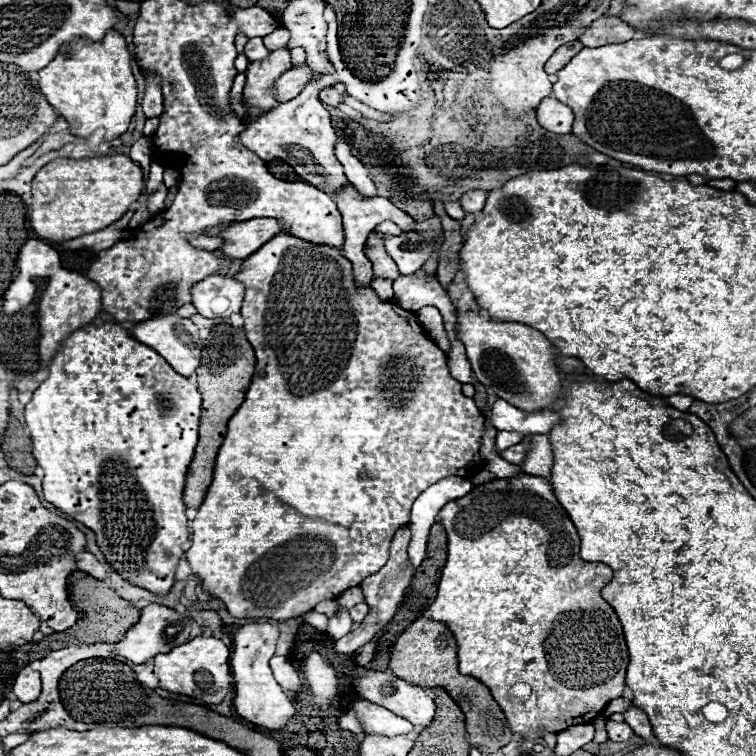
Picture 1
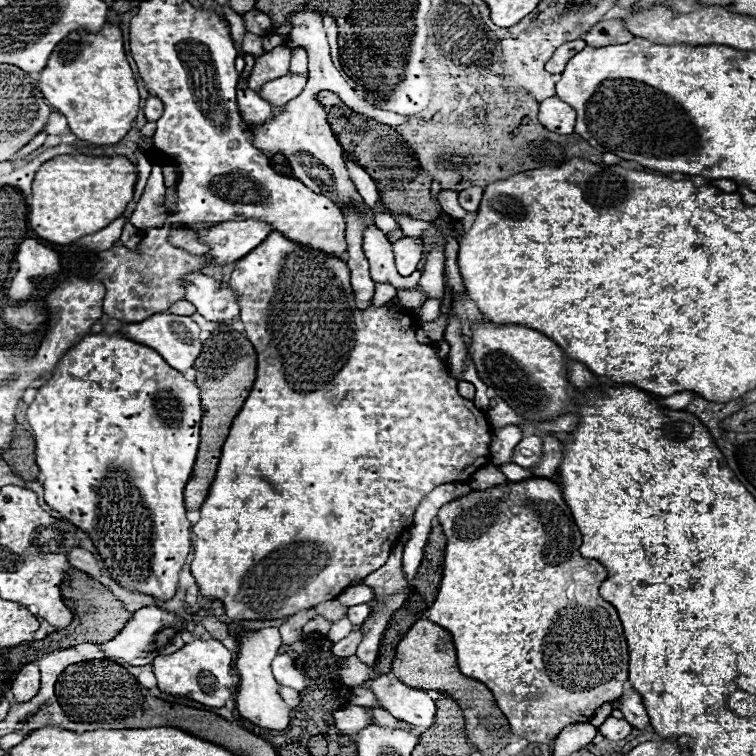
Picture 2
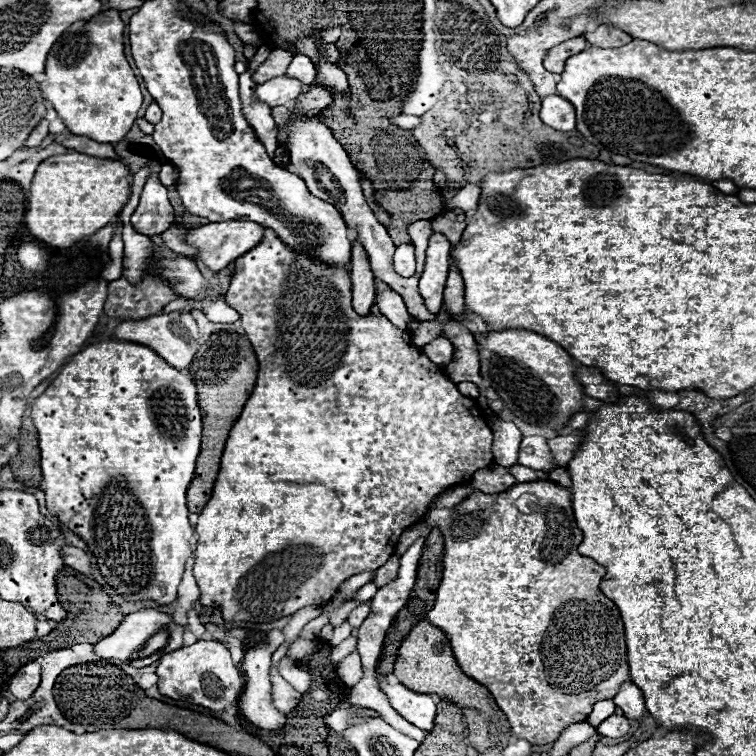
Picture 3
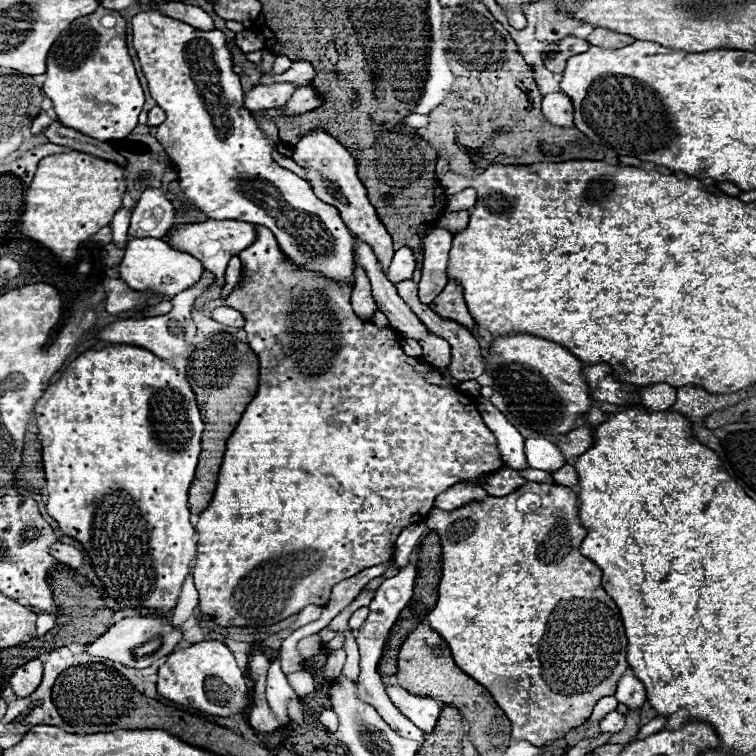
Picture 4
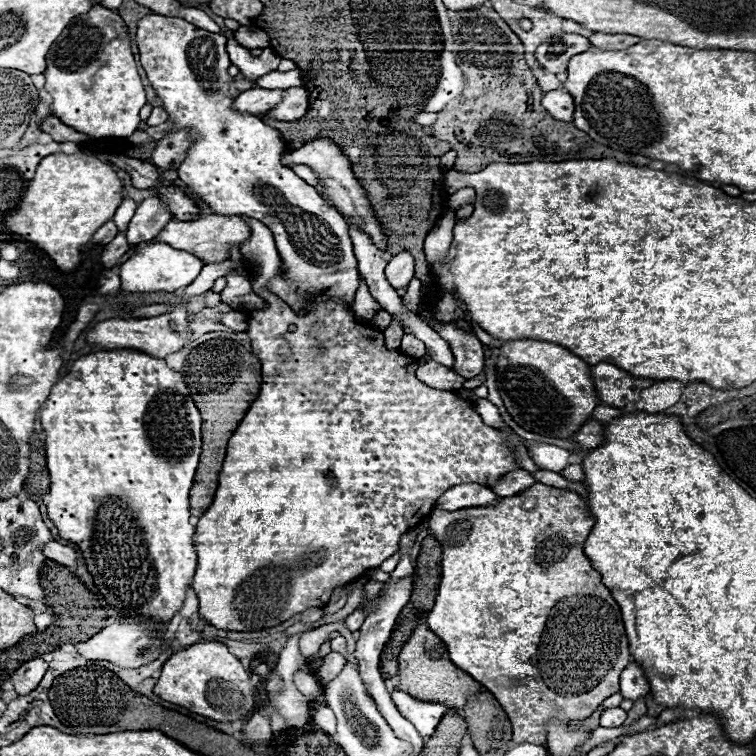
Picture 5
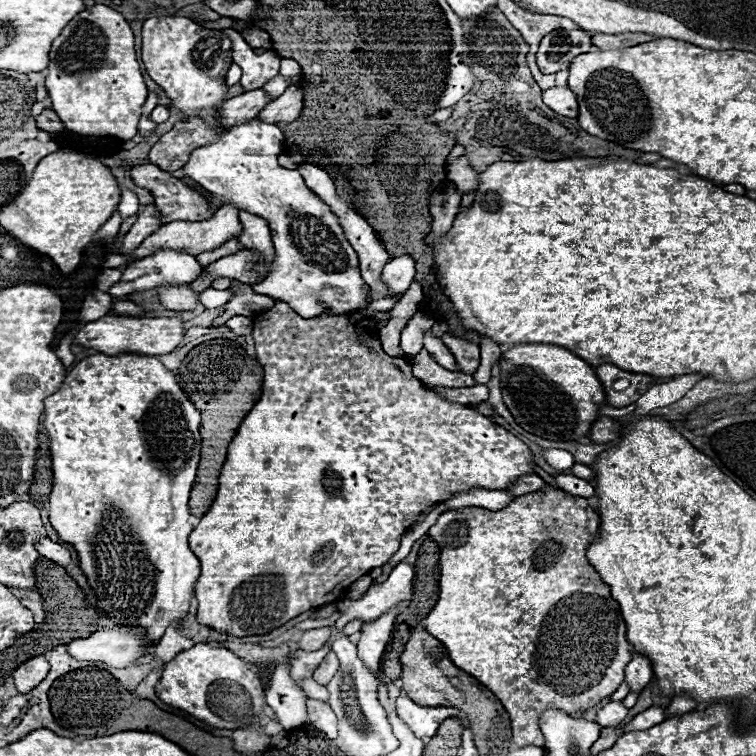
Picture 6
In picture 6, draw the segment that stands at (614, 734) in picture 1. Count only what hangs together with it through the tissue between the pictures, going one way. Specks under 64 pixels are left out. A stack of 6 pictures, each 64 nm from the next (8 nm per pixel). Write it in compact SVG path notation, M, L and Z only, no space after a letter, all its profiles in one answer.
M606 702L598 712L596 712L596 722L600 726L616 726L620 724L628 714L628 708L624 702Z

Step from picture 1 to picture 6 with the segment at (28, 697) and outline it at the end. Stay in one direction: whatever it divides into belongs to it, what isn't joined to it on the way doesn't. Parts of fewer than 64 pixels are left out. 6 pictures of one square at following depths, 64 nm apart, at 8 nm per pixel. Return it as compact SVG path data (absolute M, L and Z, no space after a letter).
M36 656L36 658L30 658L28 662L24 662L18 670L14 670L12 676L14 676L18 692L26 694L26 692L34 690L46 678L48 672L50 672L50 664L46 662L46 658Z

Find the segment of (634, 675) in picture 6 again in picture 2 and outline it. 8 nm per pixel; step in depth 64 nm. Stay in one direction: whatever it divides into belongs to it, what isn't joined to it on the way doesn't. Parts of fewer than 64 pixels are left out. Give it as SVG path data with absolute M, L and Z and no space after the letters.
M626 688L624 694L618 698L618 702L620 702L620 710L622 710L626 722L630 722L634 728L640 728L640 730L648 726L648 714L646 714L646 708L642 706L642 700L636 690Z

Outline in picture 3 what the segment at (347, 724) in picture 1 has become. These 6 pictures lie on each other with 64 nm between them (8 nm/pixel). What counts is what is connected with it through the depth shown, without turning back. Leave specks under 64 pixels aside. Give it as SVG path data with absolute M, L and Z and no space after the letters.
M334 710L334 712L330 712L330 714L326 714L324 716L324 722L326 722L326 726L330 728L330 730L334 730L334 732L342 732L344 728L346 728L346 712L340 712L340 710Z

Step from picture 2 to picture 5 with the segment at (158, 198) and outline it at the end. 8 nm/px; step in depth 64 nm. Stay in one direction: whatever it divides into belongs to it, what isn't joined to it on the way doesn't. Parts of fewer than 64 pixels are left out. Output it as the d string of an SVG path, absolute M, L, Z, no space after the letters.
M156 196L144 200L142 204L138 204L136 214L128 224L128 232L126 232L128 244L136 246L138 242L152 240L170 220L172 220L172 214Z

